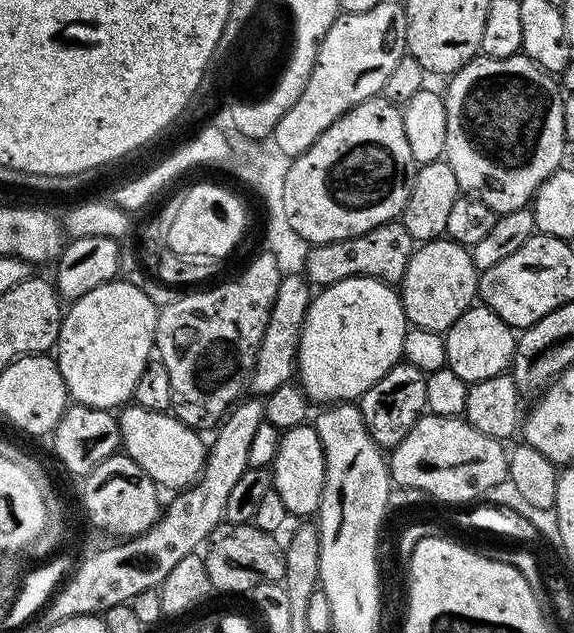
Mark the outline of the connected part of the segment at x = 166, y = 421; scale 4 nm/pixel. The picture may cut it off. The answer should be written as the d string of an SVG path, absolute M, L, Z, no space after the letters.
M125 406L120 409L117 425L125 455L137 462L162 489L184 490L195 483L205 469L206 441L201 441L194 429L169 412Z

